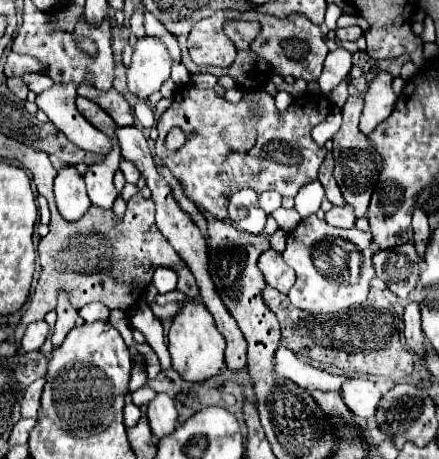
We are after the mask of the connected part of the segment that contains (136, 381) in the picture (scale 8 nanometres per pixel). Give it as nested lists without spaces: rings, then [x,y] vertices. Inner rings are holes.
[[[134,355],[134,371],[130,375],[130,385],[128,385],[128,393],[134,393],[136,389],[140,389],[146,383],[146,371],[144,371],[144,363],[140,361],[140,355]]]

